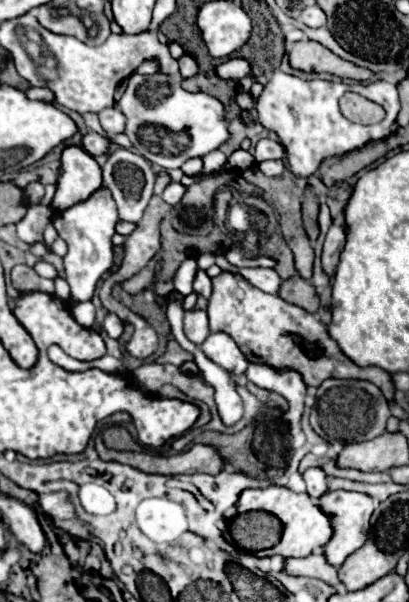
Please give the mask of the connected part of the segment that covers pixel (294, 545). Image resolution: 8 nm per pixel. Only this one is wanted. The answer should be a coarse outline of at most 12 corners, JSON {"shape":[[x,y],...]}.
{"shape":[[284,486],[244,490],[242,510],[270,510],[280,546],[260,556],[310,556],[330,542],[332,518]]}

